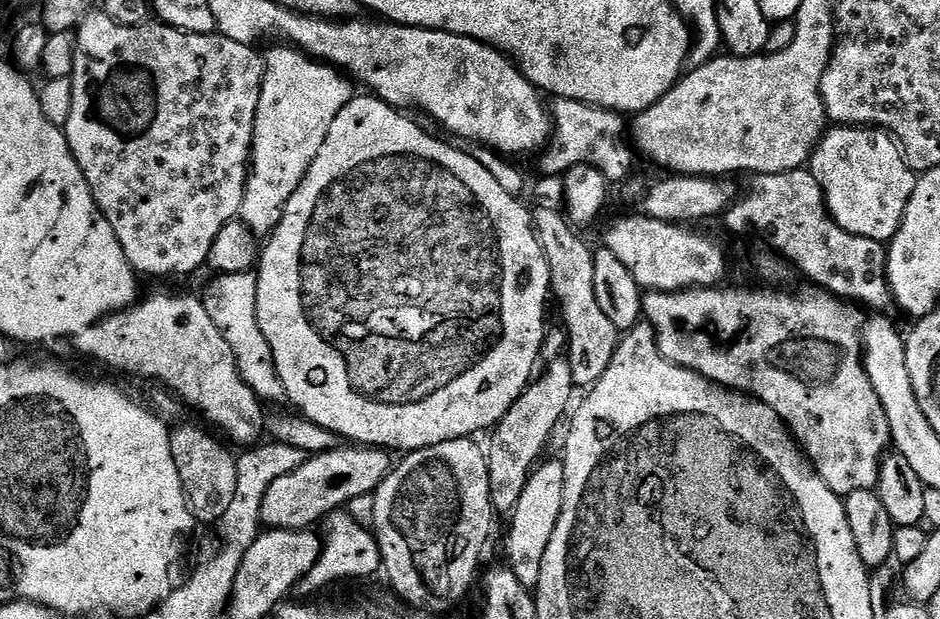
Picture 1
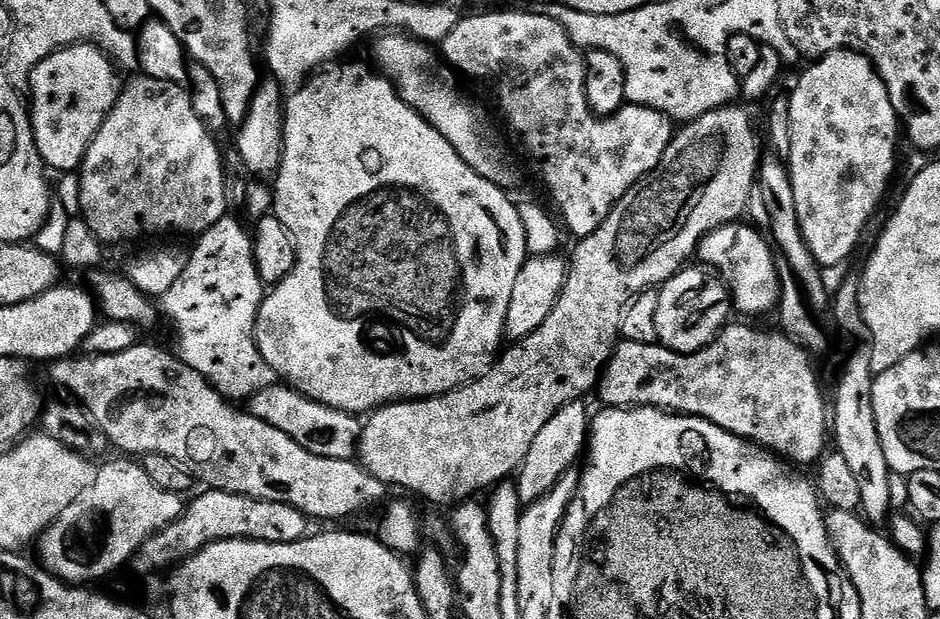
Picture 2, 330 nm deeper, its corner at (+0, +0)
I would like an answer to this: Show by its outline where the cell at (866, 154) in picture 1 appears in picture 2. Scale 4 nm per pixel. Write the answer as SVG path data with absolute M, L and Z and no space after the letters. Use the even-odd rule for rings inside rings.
M828 52L809 64L812 65L801 74L796 89L788 96L790 150L786 167L806 246L819 265L829 268L851 261L864 227L888 192L888 183L896 172L898 117L876 68L860 52Z

